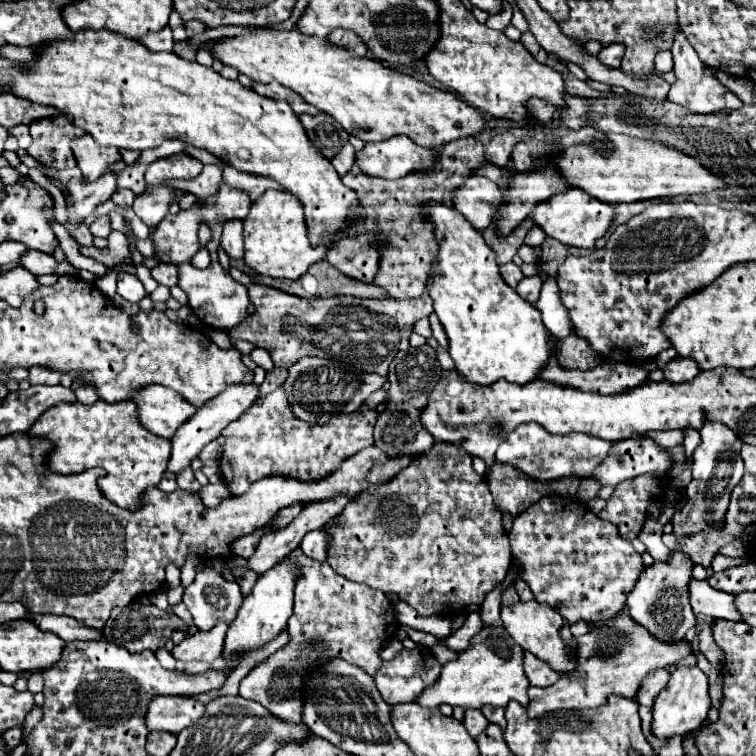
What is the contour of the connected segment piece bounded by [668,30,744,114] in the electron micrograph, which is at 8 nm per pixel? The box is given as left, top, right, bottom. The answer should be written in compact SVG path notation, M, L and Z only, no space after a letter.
M678 30L676 38L674 38L674 46L672 46L672 56L674 56L674 74L676 74L676 82L670 88L668 100L676 102L680 106L684 106L688 112L692 114L714 114L720 110L738 110L742 108L742 100L732 94L712 72L708 66L704 66L698 58L698 54L694 52L694 48L686 42L686 36Z

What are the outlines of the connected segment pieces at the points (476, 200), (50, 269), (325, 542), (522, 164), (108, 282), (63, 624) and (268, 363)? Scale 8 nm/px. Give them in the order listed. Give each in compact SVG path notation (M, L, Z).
M470 176L452 194L452 204L466 220L478 230L486 230L492 224L494 212L502 202L502 190L484 176Z
M26 250L20 258L20 266L26 268L28 272L34 272L34 276L40 274L58 274L58 276L66 276L66 274L76 274L78 270L66 260L66 262L56 262L54 256L38 252L38 250Z
M312 530L308 532L304 538L302 538L302 544L300 544L302 552L306 556L310 556L312 560L318 560L318 562L324 562L326 560L326 552L330 548L330 534L324 532L324 530Z
M518 142L512 150L512 162L514 162L514 168L518 172L524 172L524 170L530 170L532 168L532 156L528 152L528 146L524 142Z
M111 271L104 277L98 277L94 281L95 286L102 291L109 298L113 298L116 295L116 281L119 272Z
M34 616L34 624L42 630L58 634L62 640L102 640L102 630L94 630L66 616Z
M256 347L250 354L252 360L257 364L257 366L262 367L266 371L274 368L271 356L263 348Z

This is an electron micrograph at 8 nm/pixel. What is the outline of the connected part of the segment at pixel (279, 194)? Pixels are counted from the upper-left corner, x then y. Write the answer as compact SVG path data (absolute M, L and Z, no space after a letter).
M266 190L254 200L244 220L244 262L248 268L260 276L298 280L314 262L322 260L324 254L324 246L310 246L302 204L290 192Z

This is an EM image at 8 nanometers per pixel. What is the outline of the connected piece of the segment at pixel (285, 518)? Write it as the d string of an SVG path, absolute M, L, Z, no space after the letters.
M290 506L290 508L284 508L278 516L276 516L276 520L274 520L274 526L270 528L270 530L274 530L274 528L280 528L280 526L286 526L286 524L290 524L300 512L302 512L302 508L304 506Z

